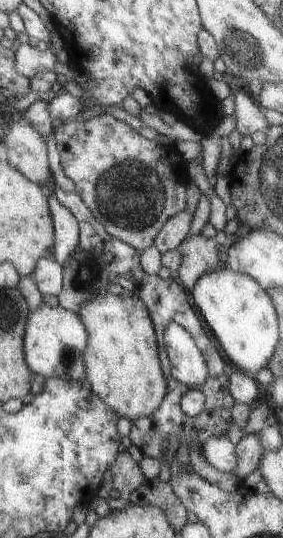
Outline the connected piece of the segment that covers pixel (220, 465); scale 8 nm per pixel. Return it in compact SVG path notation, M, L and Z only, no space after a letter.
M227 435L213 436L201 446L201 454L211 466L221 472L235 473L240 459L236 453L236 446L233 445Z

